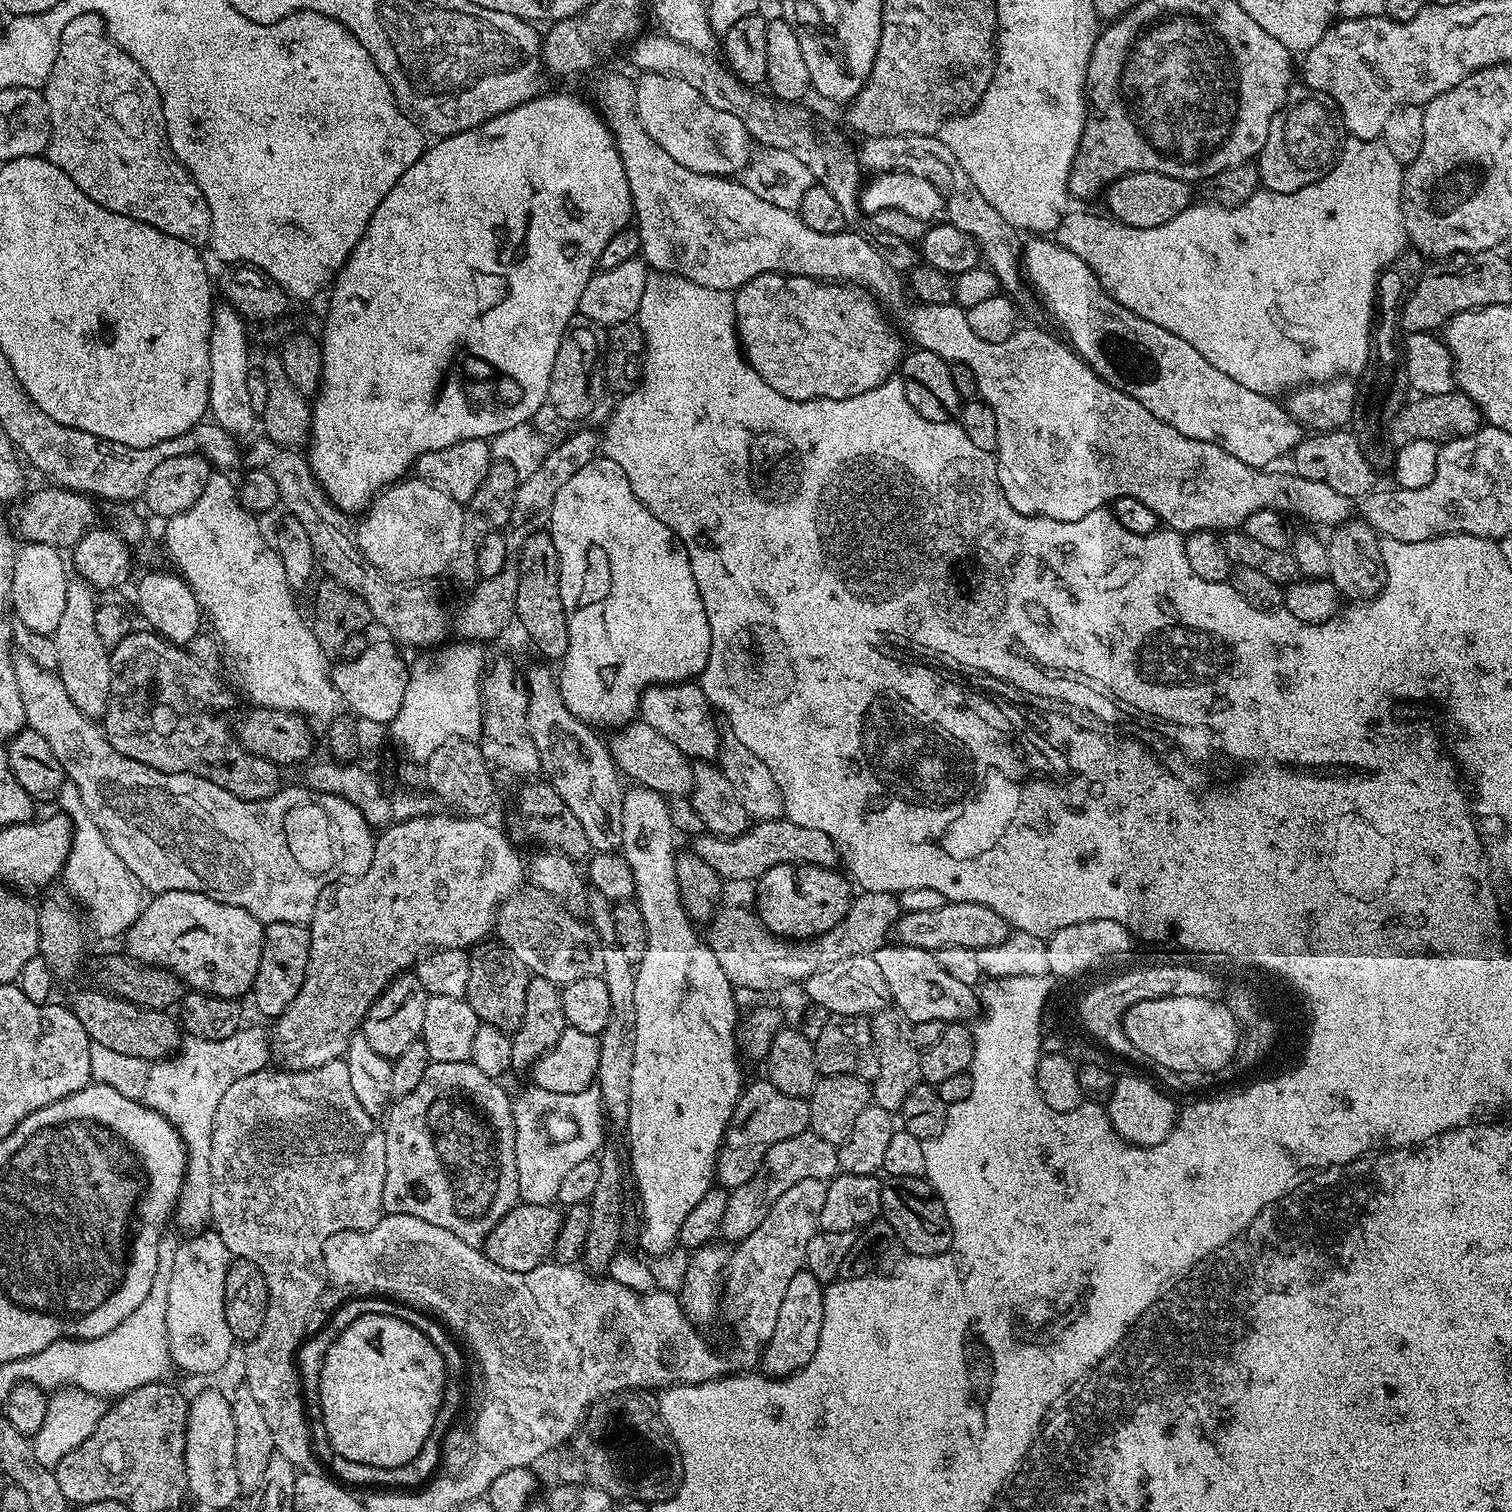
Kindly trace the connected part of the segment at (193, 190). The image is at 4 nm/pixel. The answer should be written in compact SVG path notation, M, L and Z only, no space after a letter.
M82 14L78 18L74 18L70 22L70 26L66 26L62 30L60 48L56 51L56 61L42 91L44 101L48 104L48 117L52 120L52 137L48 143L47 159L51 160L54 166L58 166L58 170L62 170L62 174L66 174L66 178L70 178L70 182L74 182L74 186L78 186L78 190L82 190L82 194L86 194L86 198L98 202L98 206L106 206L106 210L114 210L114 214L126 214L138 222L146 222L150 226L162 230L174 238L182 238L182 242L204 246L211 241L212 223L210 222L208 203L202 190L194 182L194 178L176 159L176 155L173 154L172 148L168 144L168 135L164 133L164 115L158 90L154 86L154 82L150 82L146 70L142 70L142 66L138 66L138 62L134 62L134 58L130 58L130 54L126 54L108 37L102 17L98 14Z

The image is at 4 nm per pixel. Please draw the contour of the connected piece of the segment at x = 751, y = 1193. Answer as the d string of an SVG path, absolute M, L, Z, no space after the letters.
M810 1130L794 1138L786 1138L786 1142L778 1142L778 1146L770 1146L770 1150L766 1150L766 1158L762 1158L762 1166L758 1166L758 1174L754 1174L750 1182L742 1182L742 1186L729 1191L720 1236L731 1242L746 1239L754 1234L754 1230L758 1230L758 1226L762 1226L762 1218L770 1214L770 1206L774 1206L774 1202L778 1202L778 1198L782 1198L790 1186L806 1182L806 1178L825 1182L831 1180L840 1166L836 1149L837 1145L826 1142L826 1138L818 1138Z

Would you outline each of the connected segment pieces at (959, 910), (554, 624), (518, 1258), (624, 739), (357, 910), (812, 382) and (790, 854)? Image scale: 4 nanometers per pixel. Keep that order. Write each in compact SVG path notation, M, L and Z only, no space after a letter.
M964 899L945 902L938 910L905 912L896 922L894 936L906 946L918 946L927 952L939 952L941 948L962 946L963 948L985 948L994 946L1008 937L1010 926L992 908L985 904L966 902Z
M541 530L528 535L526 542L520 551L518 562L518 598L516 599L515 619L520 620L526 635L532 639L532 644L541 652L543 659L548 662L563 661L566 654L566 646L570 642L570 634L566 630L566 610L562 606L562 594L560 593L560 563L558 562L558 550L554 550L554 542L547 531Z
M517 1203L485 1238L482 1251L498 1266L515 1272L534 1270L555 1253L558 1230L564 1221L561 1209L552 1204Z
M633 722L615 729L611 736L612 740L607 741L608 752L621 777L629 776L633 785L654 790L665 798L687 797L691 793L693 761L684 756L682 750L674 746L674 742L662 738L658 730L643 722Z
M448 814L452 816L415 816L413 820L401 820L388 825L376 836L376 849L374 858L370 862L370 870L362 875L349 879L347 882L337 883L322 890L322 894L316 903L316 909L310 921L312 941L310 942L310 958L306 978L302 982L302 990L298 990L298 998L286 1006L286 1010L275 1021L276 1036L274 1032L274 1052L280 1055L281 1069L290 1072L305 1072L307 1068L317 1068L331 1060L338 1060L347 1052L354 1033L363 1025L364 1017L367 1016L370 1006L385 988L401 975L405 970L411 969L419 961L420 957L438 948L462 948L471 949L479 945L485 939L484 936L493 931L496 919L496 910L521 887L520 879L525 879L526 868L520 865L520 856L512 849L512 844L484 818L465 818L460 814Z
M767 272L750 282L746 282L734 293L736 302L736 334L740 337L740 347L748 365L778 394L791 400L845 400L858 394L866 394L866 390L874 390L882 382L886 382L900 367L900 361L906 355L906 340L895 327L888 325L885 309L863 287L853 286L847 282L825 282L811 280L805 276L785 276L783 272Z
M787 818L761 820L753 823L742 834L727 838L700 834L695 837L694 843L696 856L712 867L724 882L755 882L761 874L776 864L816 864L820 868L836 868L838 864L838 849L829 836L822 834L822 830L798 826Z

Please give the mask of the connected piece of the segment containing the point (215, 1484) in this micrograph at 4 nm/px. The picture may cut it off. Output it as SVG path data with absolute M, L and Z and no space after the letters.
M204 1390L189 1403L186 1430L186 1476L189 1495L204 1507L222 1510L242 1494L234 1465L235 1427L229 1397L216 1390Z

